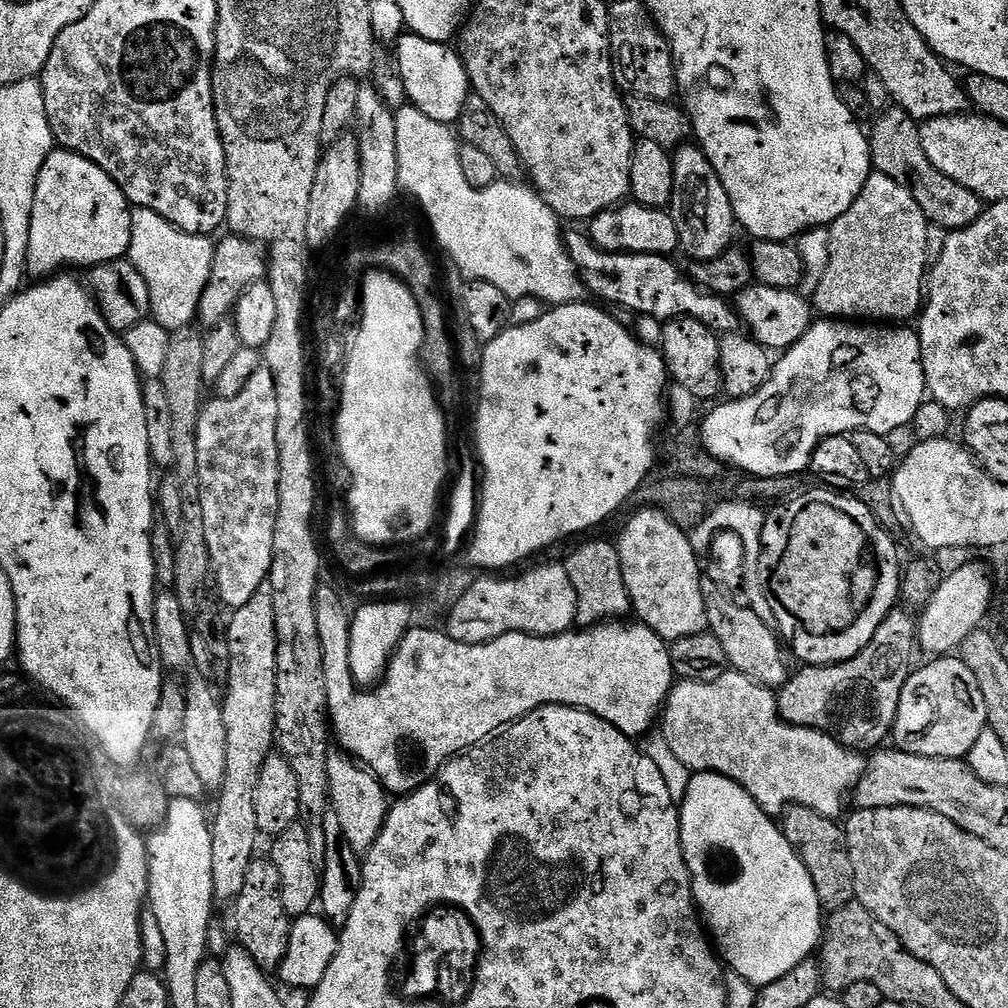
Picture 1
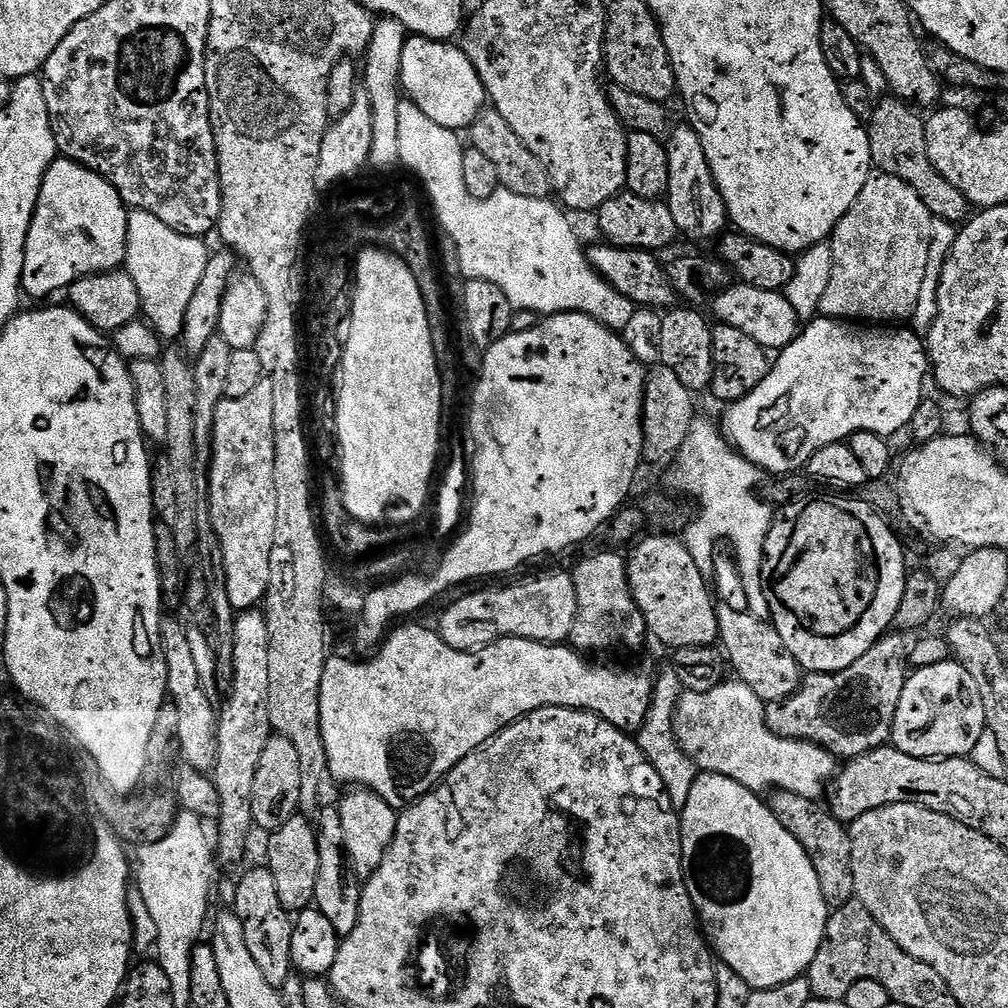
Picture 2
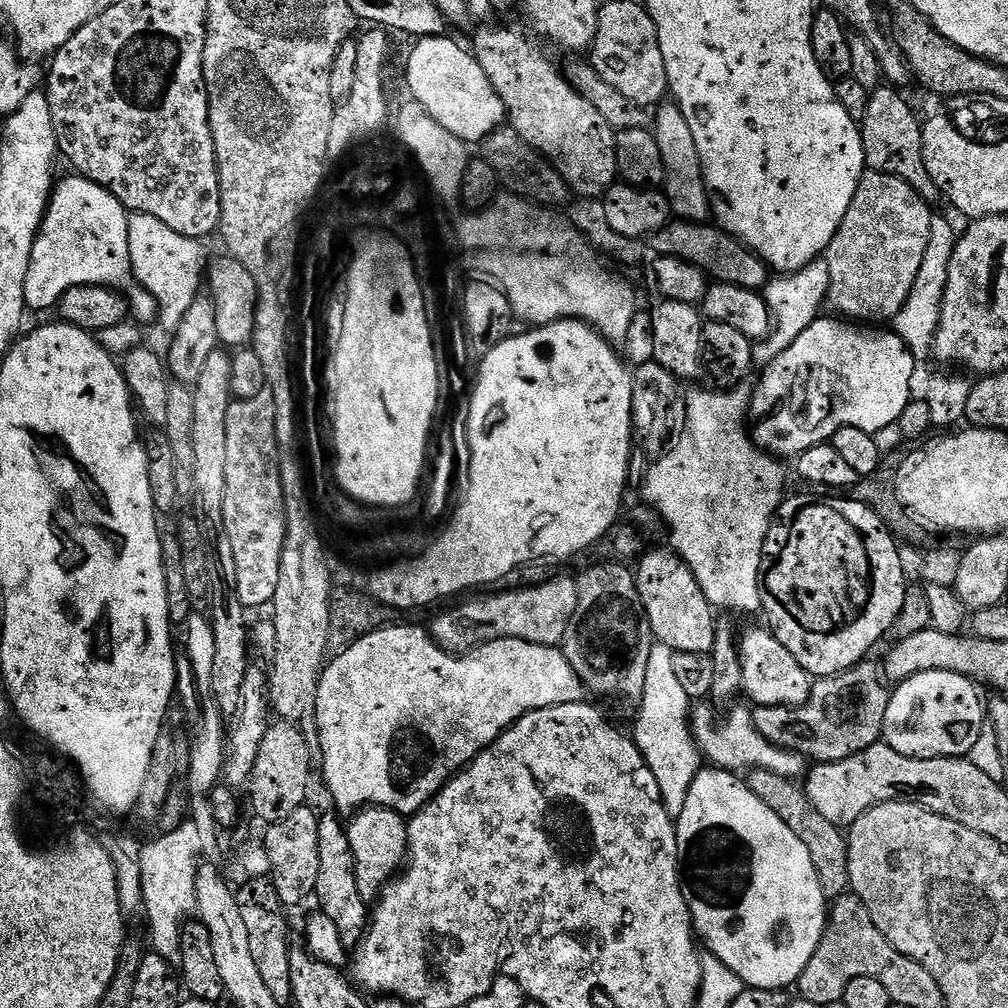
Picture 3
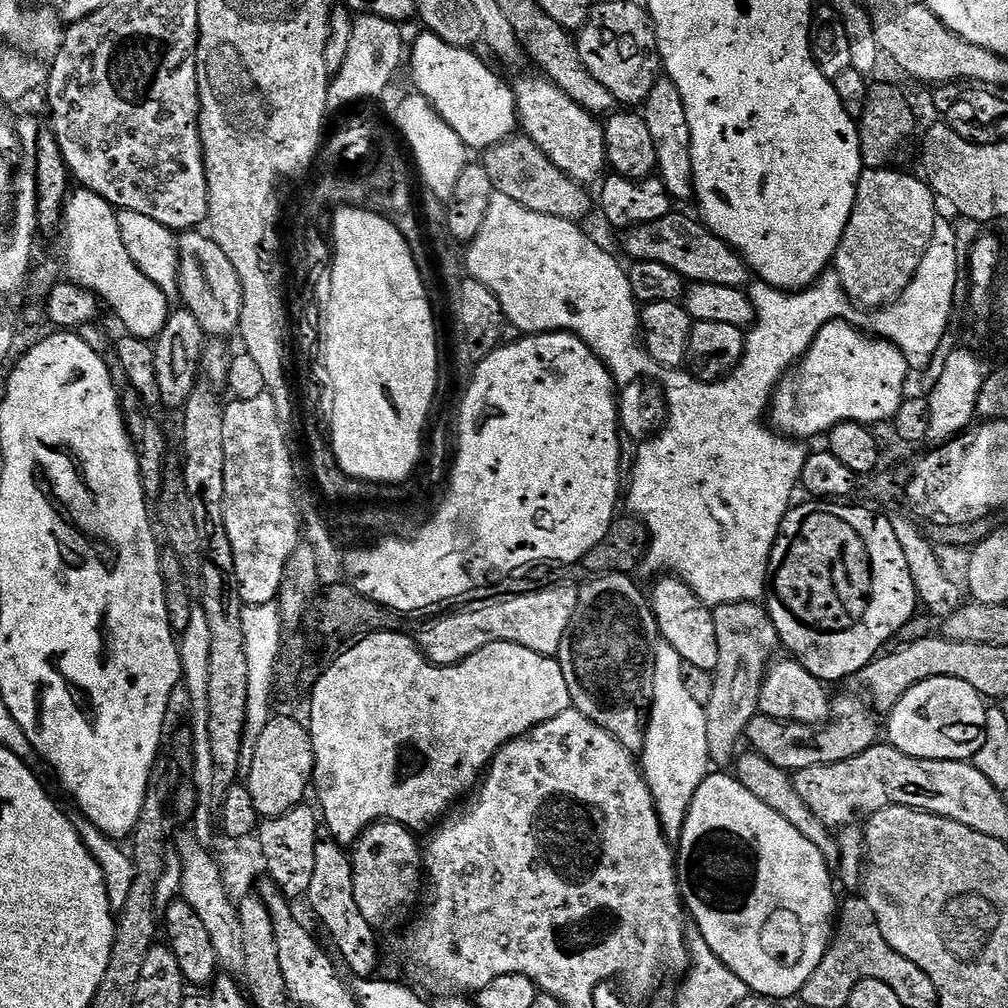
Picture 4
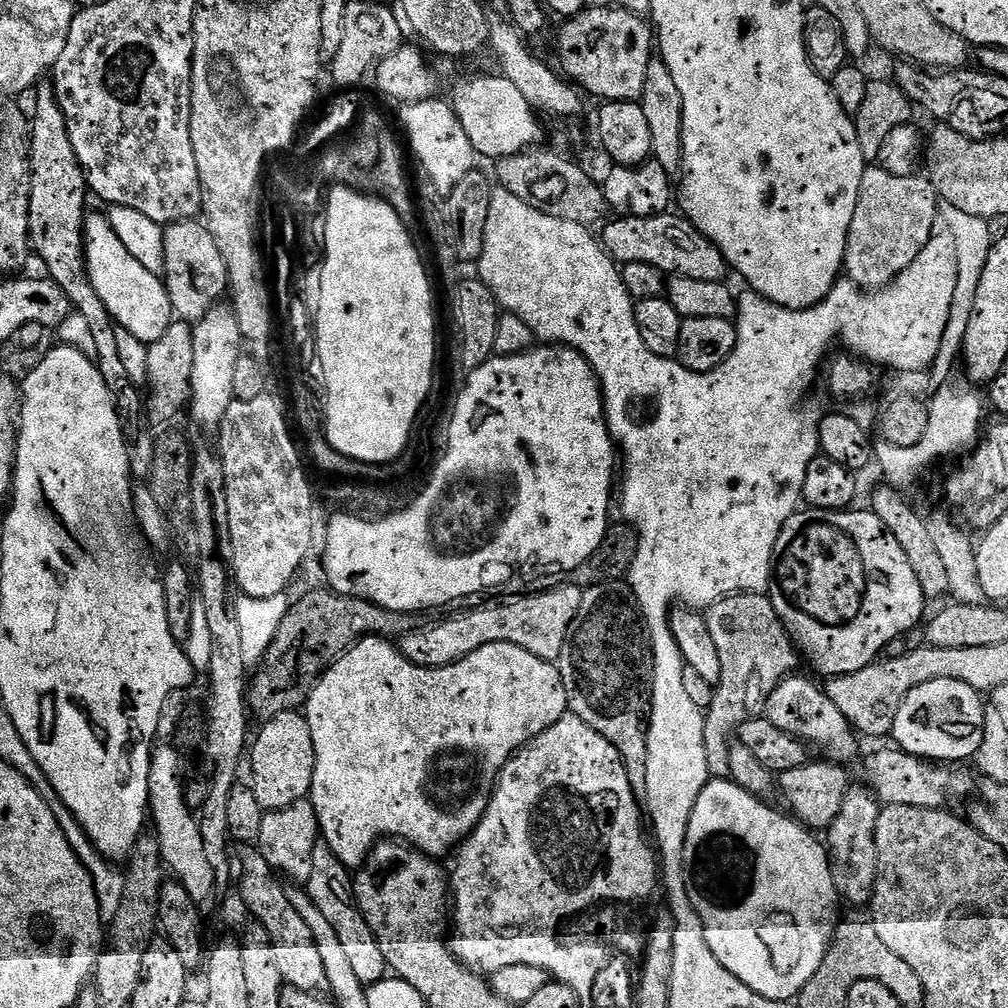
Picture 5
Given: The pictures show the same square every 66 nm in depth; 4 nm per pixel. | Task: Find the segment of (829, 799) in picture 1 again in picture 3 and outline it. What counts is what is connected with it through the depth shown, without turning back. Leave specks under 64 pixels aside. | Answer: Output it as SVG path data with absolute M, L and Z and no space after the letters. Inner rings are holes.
M700 708L691 713L690 727L696 738L703 759L709 765L733 774L747 774L753 770L770 770L770 774L780 774L789 778L805 775L806 761L796 752L774 746L758 734L752 717L752 708L736 708L725 720L719 720L712 708Z

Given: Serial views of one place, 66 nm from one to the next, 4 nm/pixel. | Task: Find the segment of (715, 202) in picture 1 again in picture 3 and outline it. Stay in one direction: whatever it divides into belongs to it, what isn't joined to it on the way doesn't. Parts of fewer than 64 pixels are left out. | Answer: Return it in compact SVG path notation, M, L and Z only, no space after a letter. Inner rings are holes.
M675 102L661 103L655 109L650 131L662 153L662 166L666 166L662 191L670 202L673 217L690 224L705 223L712 216L712 197L706 186L702 158L694 142L694 130L690 130L690 122L686 122L686 114L682 114L680 105Z

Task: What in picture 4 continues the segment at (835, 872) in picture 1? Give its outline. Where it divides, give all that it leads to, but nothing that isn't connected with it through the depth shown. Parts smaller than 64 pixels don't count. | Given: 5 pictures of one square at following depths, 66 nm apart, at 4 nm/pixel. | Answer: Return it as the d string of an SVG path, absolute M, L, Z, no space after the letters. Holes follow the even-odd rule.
M744 750L735 757L734 775L742 786L746 786L746 790L750 790L750 794L754 794L754 798L758 798L758 802L766 802L766 806L770 806L770 810L774 810L774 814L786 818L786 822L790 822L790 826L794 826L794 830L798 830L798 834L802 834L802 838L814 842L814 846L818 846L818 850L824 855L824 861L827 864L839 865L840 851L836 845L833 829L819 821L811 813L810 806L806 806L806 802L802 802L798 790L794 790L794 782L789 772L774 766L772 762L766 762L766 758L762 758L762 754Z

